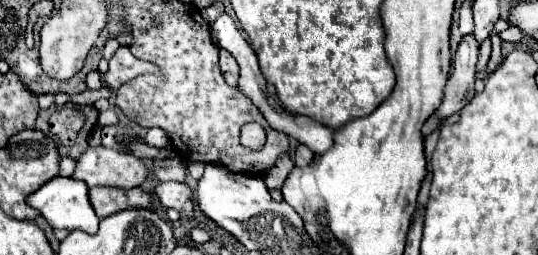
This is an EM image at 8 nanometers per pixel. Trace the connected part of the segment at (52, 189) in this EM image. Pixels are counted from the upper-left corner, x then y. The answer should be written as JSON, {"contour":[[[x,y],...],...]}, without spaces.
{"contour":[[[55,177],[47,181],[41,189],[31,193],[27,197],[27,203],[41,211],[41,215],[47,219],[47,223],[55,229],[81,229],[89,235],[95,235],[99,229],[99,217],[95,215],[91,201],[89,201],[89,187],[83,181],[77,181],[73,177]]]}

